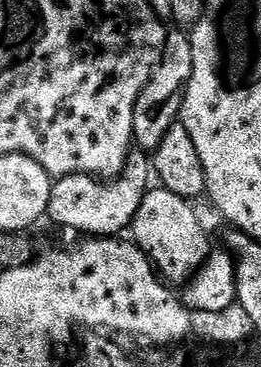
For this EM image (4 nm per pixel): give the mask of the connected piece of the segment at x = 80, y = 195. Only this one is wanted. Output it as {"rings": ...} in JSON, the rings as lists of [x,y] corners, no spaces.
{"rings":[[[132,153],[125,176],[114,180],[96,180],[90,174],[70,174],[51,187],[46,217],[67,230],[80,230],[83,236],[119,236],[130,227],[137,208],[147,194],[149,158],[146,153]]]}

